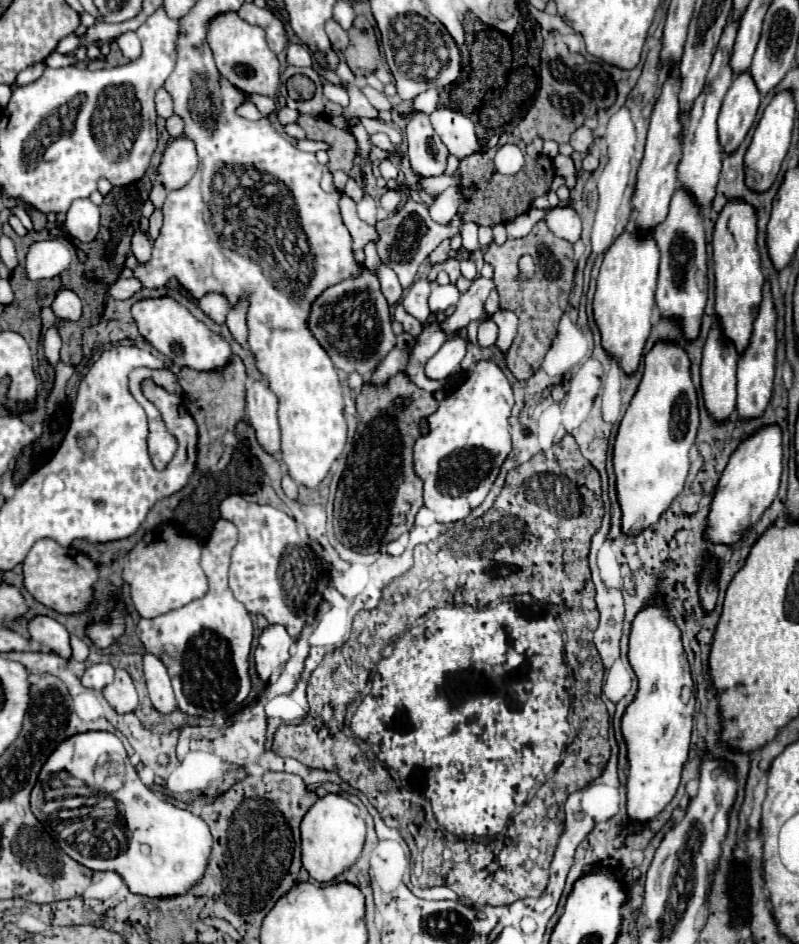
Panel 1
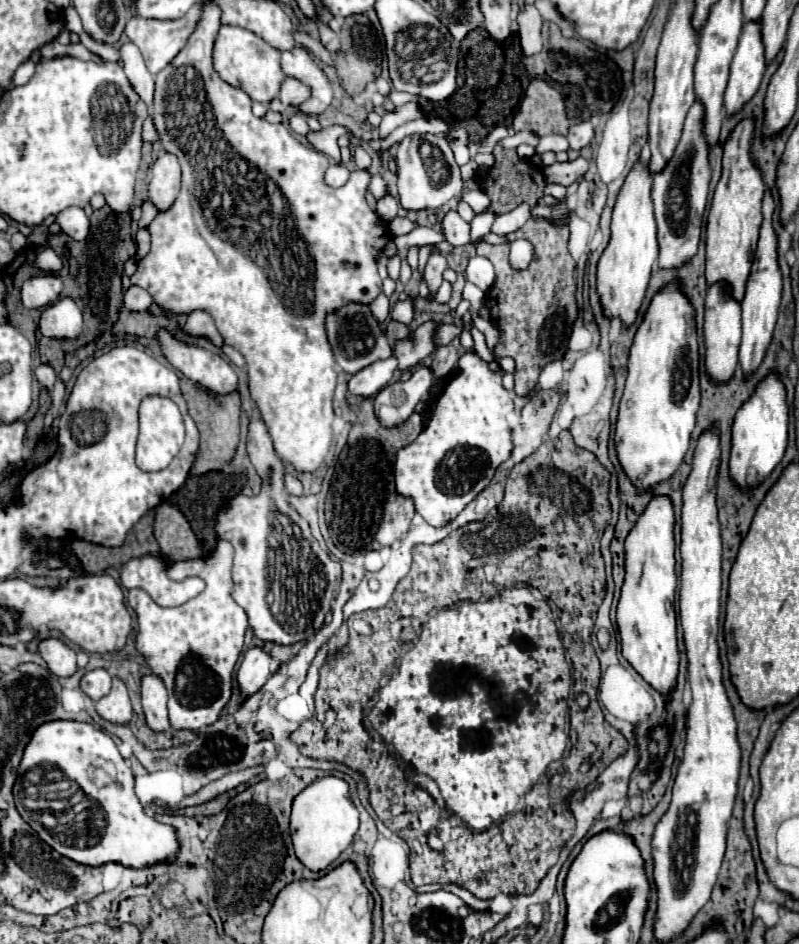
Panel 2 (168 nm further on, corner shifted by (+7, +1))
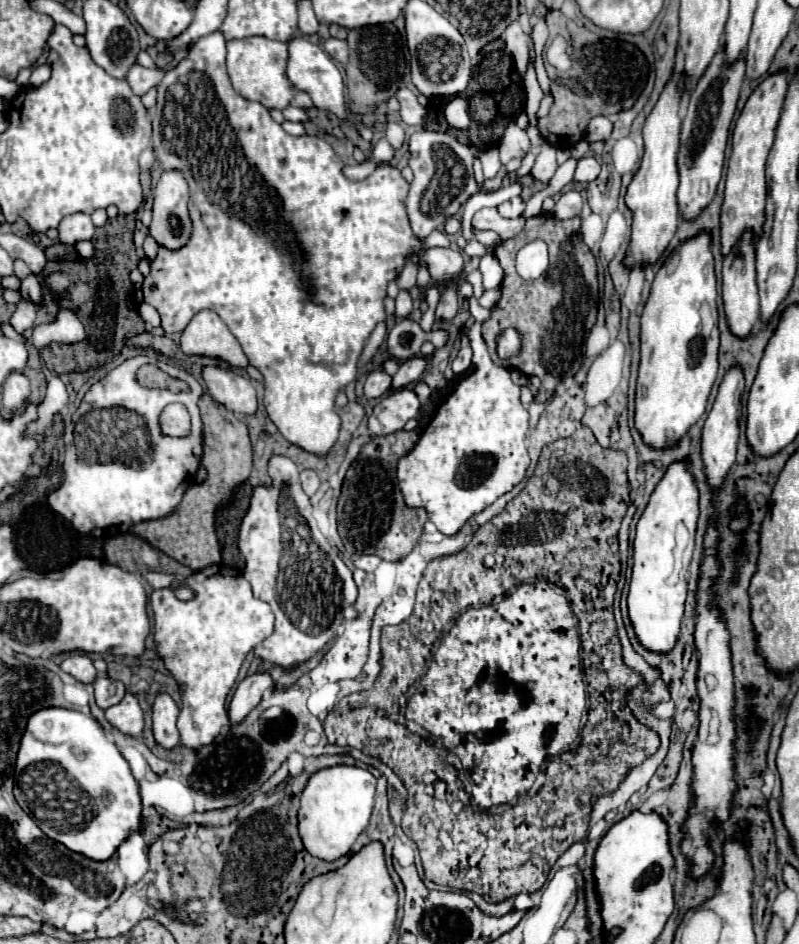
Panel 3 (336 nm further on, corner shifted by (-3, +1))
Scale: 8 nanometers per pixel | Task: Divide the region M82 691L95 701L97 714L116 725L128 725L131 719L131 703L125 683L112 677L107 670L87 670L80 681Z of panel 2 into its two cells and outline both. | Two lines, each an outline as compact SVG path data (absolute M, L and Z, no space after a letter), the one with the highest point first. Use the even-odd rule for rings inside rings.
M93 668L87 670L81 679L81 689L90 699L97 702L98 699L109 694L112 687L112 676L107 670L102 668Z
M113 677L109 694L98 699L94 704L97 714L105 721L116 725L128 725L131 719L131 703L125 683Z

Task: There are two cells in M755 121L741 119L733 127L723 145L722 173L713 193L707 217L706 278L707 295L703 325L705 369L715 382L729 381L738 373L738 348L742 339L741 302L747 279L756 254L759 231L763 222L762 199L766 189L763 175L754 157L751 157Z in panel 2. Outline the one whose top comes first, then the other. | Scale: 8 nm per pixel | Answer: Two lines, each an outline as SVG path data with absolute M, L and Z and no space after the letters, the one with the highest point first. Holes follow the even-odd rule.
M741 119L733 127L729 139L723 145L722 173L713 193L713 201L707 217L706 278L708 286L725 281L731 286L733 297L742 301L745 285L756 254L759 231L763 222L762 199L766 189L763 175L754 157L751 157L755 121Z
M725 281L708 286L706 297L703 325L706 373L715 382L729 381L739 369L738 348L742 339L741 302L733 297L731 286Z

